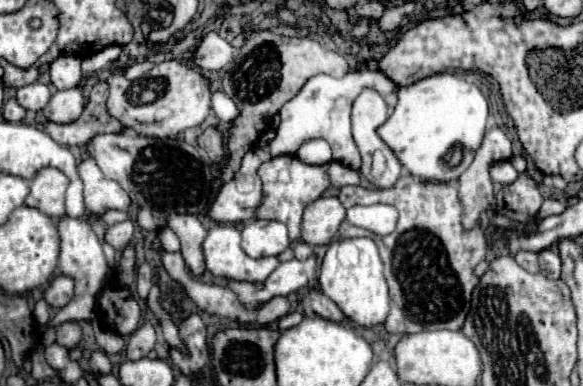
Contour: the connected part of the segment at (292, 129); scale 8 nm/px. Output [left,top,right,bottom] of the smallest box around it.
[268,72,394,168]

